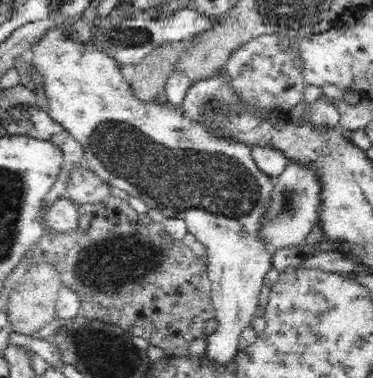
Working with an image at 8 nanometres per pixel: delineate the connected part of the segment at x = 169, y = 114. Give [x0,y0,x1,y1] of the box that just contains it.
[32,26,277,362]

